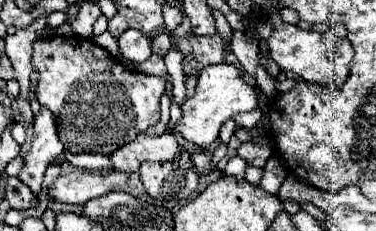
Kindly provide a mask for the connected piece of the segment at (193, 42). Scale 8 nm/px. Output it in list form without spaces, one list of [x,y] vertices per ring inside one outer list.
[[[219,34],[215,36],[185,36],[183,40],[175,40],[179,50],[183,52],[185,74],[199,74],[207,64],[223,62],[223,40]]]

